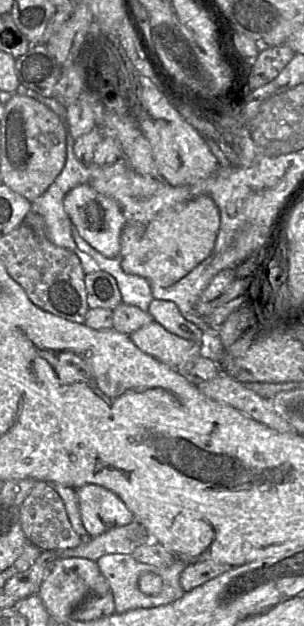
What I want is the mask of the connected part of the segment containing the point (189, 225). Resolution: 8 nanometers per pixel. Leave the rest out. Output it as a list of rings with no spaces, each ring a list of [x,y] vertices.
[[[209,194],[162,212],[152,220],[130,254],[121,265],[126,273],[146,278],[151,285],[169,287],[185,277],[212,252],[220,225],[219,209]]]

